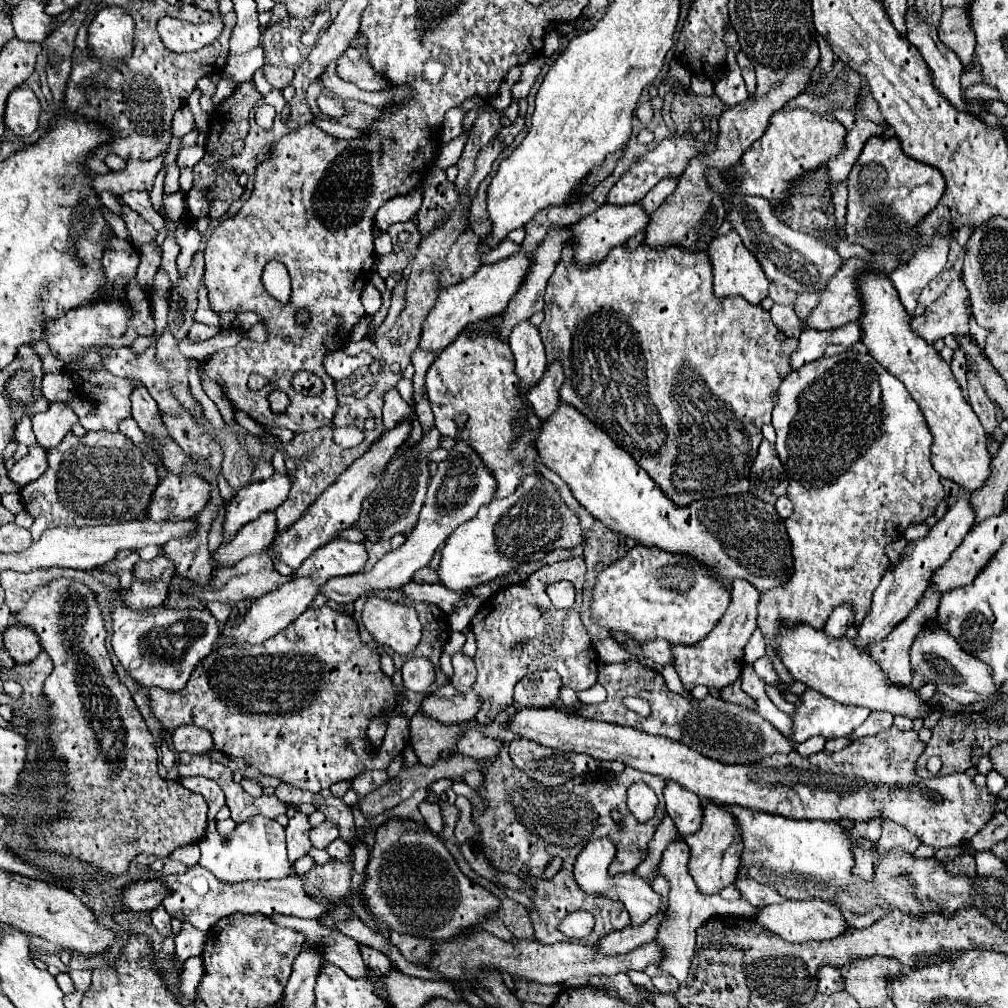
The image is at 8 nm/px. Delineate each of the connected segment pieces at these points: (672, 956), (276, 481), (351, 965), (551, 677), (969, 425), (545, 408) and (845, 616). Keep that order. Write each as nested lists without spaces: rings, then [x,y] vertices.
[[[676,838],[670,842],[670,846],[666,846],[666,852],[662,852],[662,862],[660,862],[662,874],[670,880],[670,904],[668,904],[666,918],[660,926],[658,938],[656,938],[664,946],[664,952],[666,952],[666,960],[660,964],[660,968],[666,970],[676,980],[684,980],[688,976],[690,960],[694,956],[694,946],[696,946],[696,928],[700,928],[704,922],[708,922],[716,916],[748,918],[748,916],[754,916],[754,912],[758,912],[758,906],[752,906],[744,898],[722,900],[718,894],[714,894],[714,896],[700,894],[696,890],[692,876],[688,874],[686,864],[688,864],[688,846],[684,844],[682,838]]]
[[[274,472],[270,478],[248,484],[246,488],[238,490],[236,498],[228,504],[222,542],[230,542],[244,524],[256,520],[260,514],[274,512],[290,494],[290,484],[290,474]]]
[[[286,914],[268,916],[268,918],[274,920],[274,924],[278,926],[286,926],[302,932],[308,944],[318,944],[322,948],[322,956],[326,956],[328,962],[342,968],[350,978],[362,978],[362,974],[366,972],[366,964],[362,962],[360,948],[354,938],[348,938],[340,932],[326,932],[326,928],[318,924],[318,920],[304,920]]]
[[[554,670],[532,672],[516,684],[514,700],[526,708],[546,708],[560,694],[560,676]]]
[[[862,272],[862,276],[858,276],[858,288],[862,300],[862,316],[858,318],[862,344],[878,364],[908,388],[910,396],[920,406],[932,434],[930,462],[934,470],[942,478],[950,478],[970,492],[980,490],[990,476],[992,456],[986,450],[986,432],[970,404],[964,400],[950,366],[940,358],[934,346],[926,344],[926,340],[910,328],[912,316],[904,312],[906,308],[902,308],[890,276],[882,272]]]
[[[552,362],[552,364],[546,368],[542,380],[540,380],[534,388],[530,388],[528,400],[530,400],[530,404],[532,404],[534,414],[536,414],[540,420],[544,420],[546,416],[550,416],[550,412],[554,412],[556,406],[560,404],[558,392],[560,392],[562,382],[564,382],[562,366],[560,366],[558,362]]]
[[[840,604],[838,608],[834,608],[834,612],[828,616],[826,620],[826,626],[824,626],[824,632],[828,636],[834,636],[834,638],[842,638],[844,632],[854,626],[854,610],[852,610],[852,604]]]

